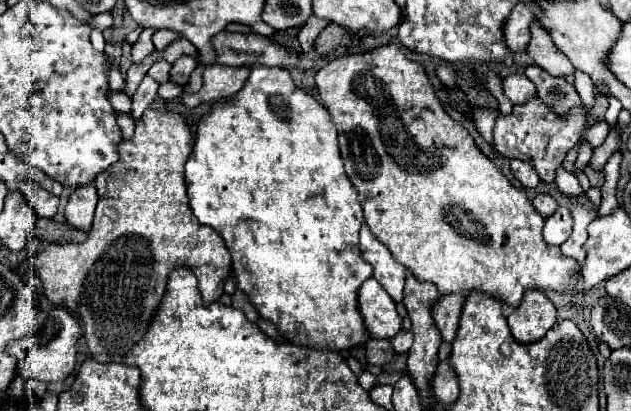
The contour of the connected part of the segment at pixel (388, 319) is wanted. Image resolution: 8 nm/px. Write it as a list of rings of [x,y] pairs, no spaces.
[[[373,277],[359,287],[357,309],[369,337],[393,337],[401,331],[401,317],[395,311],[395,301]]]

